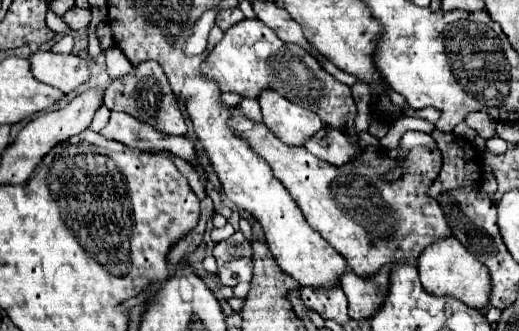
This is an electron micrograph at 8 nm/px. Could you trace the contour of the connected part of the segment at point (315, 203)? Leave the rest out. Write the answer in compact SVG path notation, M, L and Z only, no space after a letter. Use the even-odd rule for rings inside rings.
M232 108L230 126L270 164L274 176L296 200L308 224L348 260L356 274L370 276L392 260L416 260L424 246L436 238L450 236L438 202L426 194L442 166L440 150L418 146L402 160L390 158L386 152L364 150L352 162L334 166L312 156L306 148L292 148L280 142L264 124L244 118L240 108ZM394 168L402 168L402 176L384 180L382 176Z

